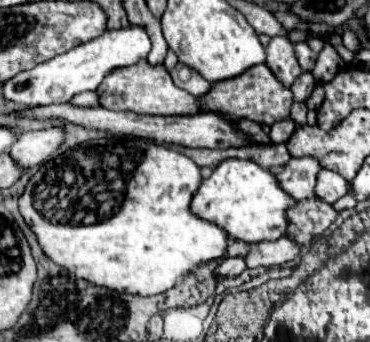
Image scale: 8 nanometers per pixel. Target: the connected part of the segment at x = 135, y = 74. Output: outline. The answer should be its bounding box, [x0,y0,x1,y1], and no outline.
[97,61,199,115]

